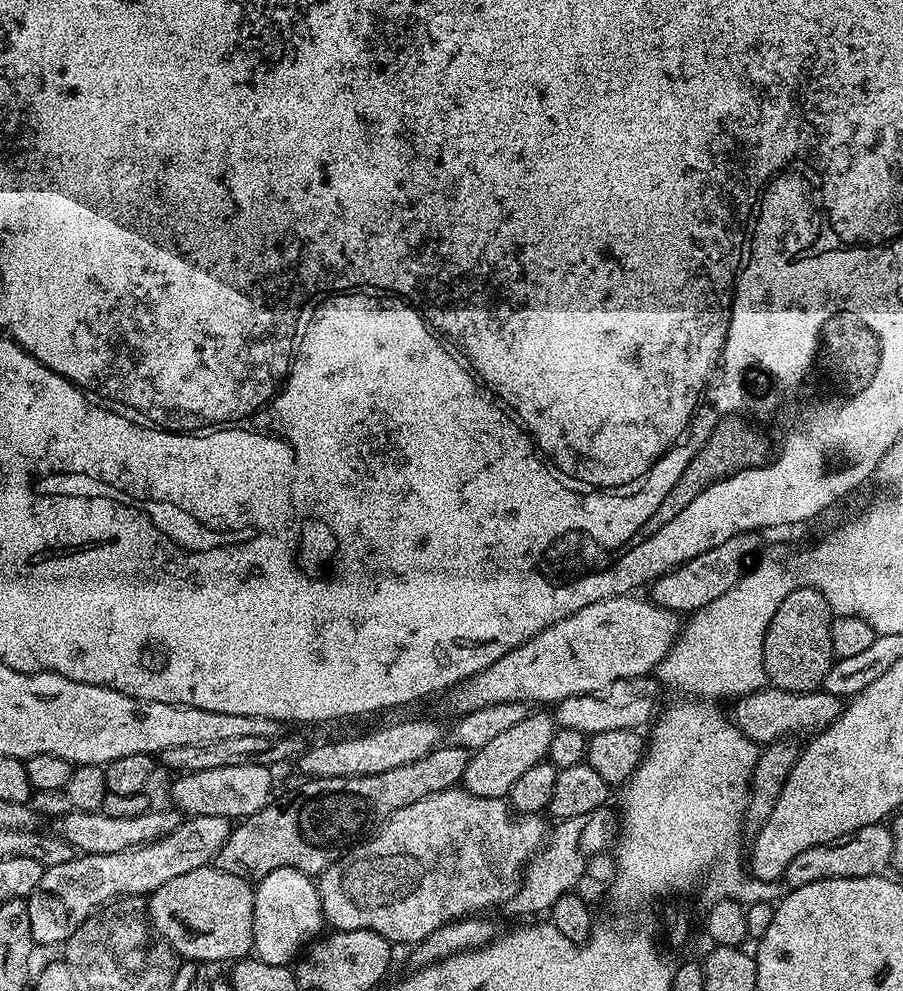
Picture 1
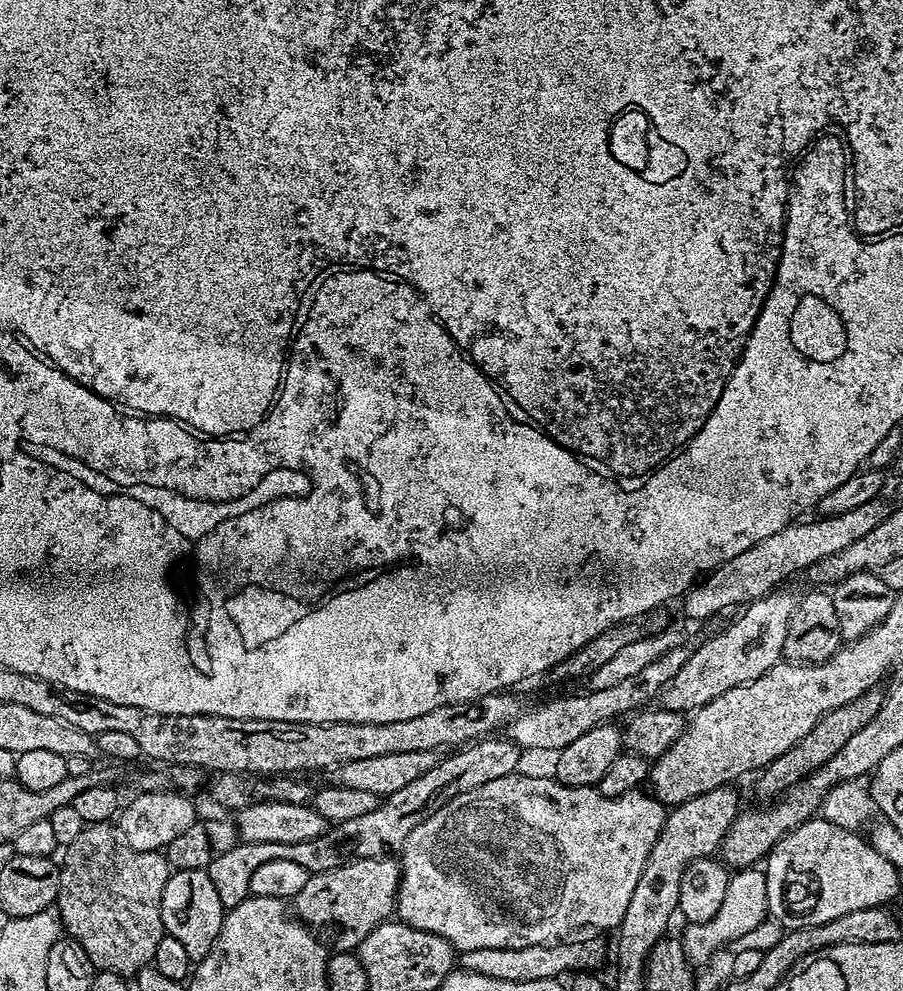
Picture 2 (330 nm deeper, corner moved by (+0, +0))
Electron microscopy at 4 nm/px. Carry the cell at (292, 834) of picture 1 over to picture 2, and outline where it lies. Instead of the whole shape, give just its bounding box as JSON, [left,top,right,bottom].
[207,738,521,910]

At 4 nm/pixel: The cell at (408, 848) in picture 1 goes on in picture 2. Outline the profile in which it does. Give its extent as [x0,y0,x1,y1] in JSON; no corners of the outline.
[395,775,665,953]

